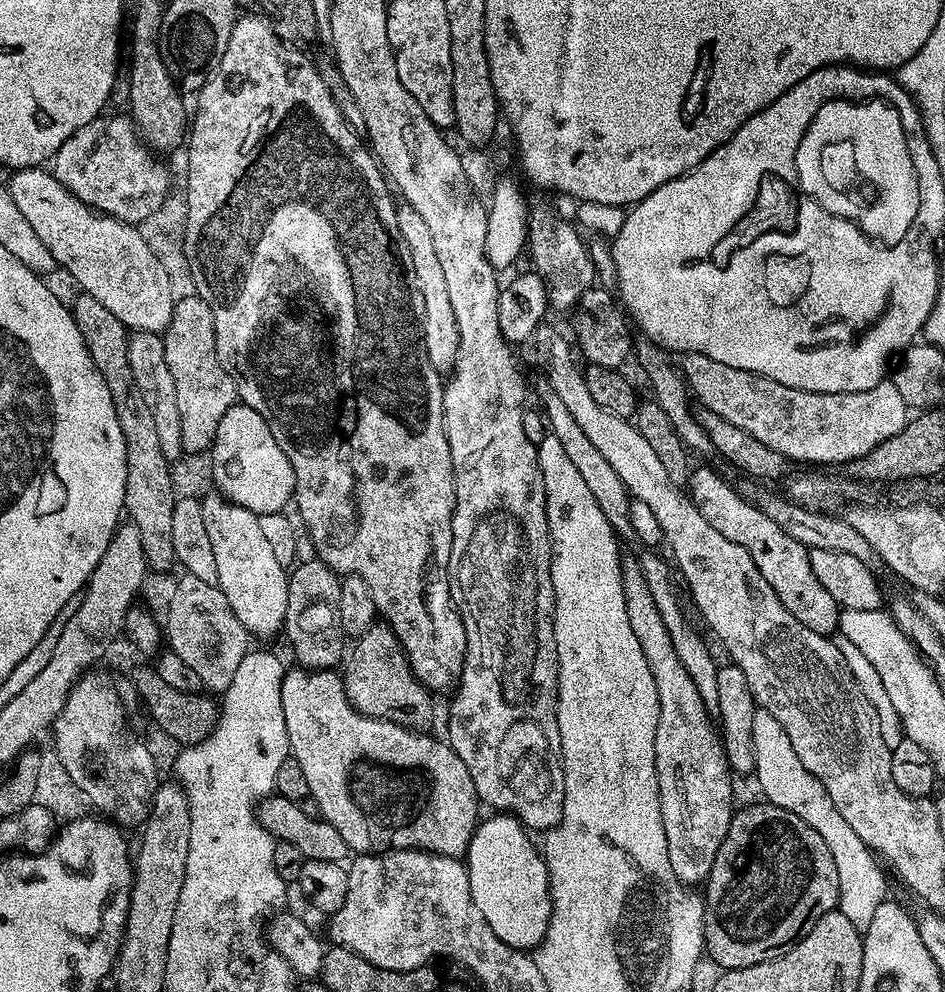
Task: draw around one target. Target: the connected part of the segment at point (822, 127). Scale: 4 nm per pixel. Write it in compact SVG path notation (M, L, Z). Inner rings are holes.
M828 96L824 104L817 106L817 113L813 113L804 124L804 132L800 132L800 146L798 146L798 176L800 184L806 192L812 192L816 198L820 198L826 206L827 212L837 214L856 214L852 212L884 212L888 219L888 225L882 232L882 242L896 242L908 234L908 230L914 228L918 218L918 200L916 194L920 192L920 172L916 172L916 156L912 156L912 140L908 140L908 124L904 124L904 116L900 116L900 108L888 100L888 96Z

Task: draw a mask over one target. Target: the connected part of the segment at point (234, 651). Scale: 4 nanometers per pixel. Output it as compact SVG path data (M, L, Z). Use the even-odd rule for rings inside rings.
M187 574L181 575L181 577L175 581L177 589L174 598L170 600L169 608L162 616L162 632L166 637L167 647L174 654L178 654L178 658L182 658L182 662L187 662L198 673L198 678L202 678L205 689L222 694L230 686L230 681L234 679L234 673L238 670L242 658L250 651L250 644L248 644L250 633L242 626L242 622L238 622L234 610L230 610L220 588Z

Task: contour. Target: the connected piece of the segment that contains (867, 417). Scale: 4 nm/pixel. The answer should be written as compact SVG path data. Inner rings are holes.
M687 353L683 357L682 371L684 383L688 391L705 408L714 410L714 414L722 414L726 422L734 422L746 434L758 438L758 442L770 446L770 450L778 450L789 462L801 460L804 464L837 464L843 466L852 460L870 454L888 438L894 438L898 430L902 430L910 419L910 409L903 401L898 388L891 379L885 378L878 386L865 392L854 394L814 394L794 390L790 386L782 386L782 382L774 382L765 376L759 376L746 370L734 370L734 366L725 366L723 362L714 362L714 358L706 358L706 354Z

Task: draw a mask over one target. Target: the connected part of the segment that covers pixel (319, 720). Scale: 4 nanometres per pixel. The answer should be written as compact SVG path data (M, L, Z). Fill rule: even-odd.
M289 667L280 682L280 693L291 759L302 766L306 786L310 786L310 796L314 798L319 815L329 820L334 830L346 838L353 853L419 850L457 858L467 853L482 805L476 799L470 770L466 770L462 758L454 754L448 743L427 736L427 731L404 728L389 720L370 718L354 710L346 698L341 673L336 670Z

